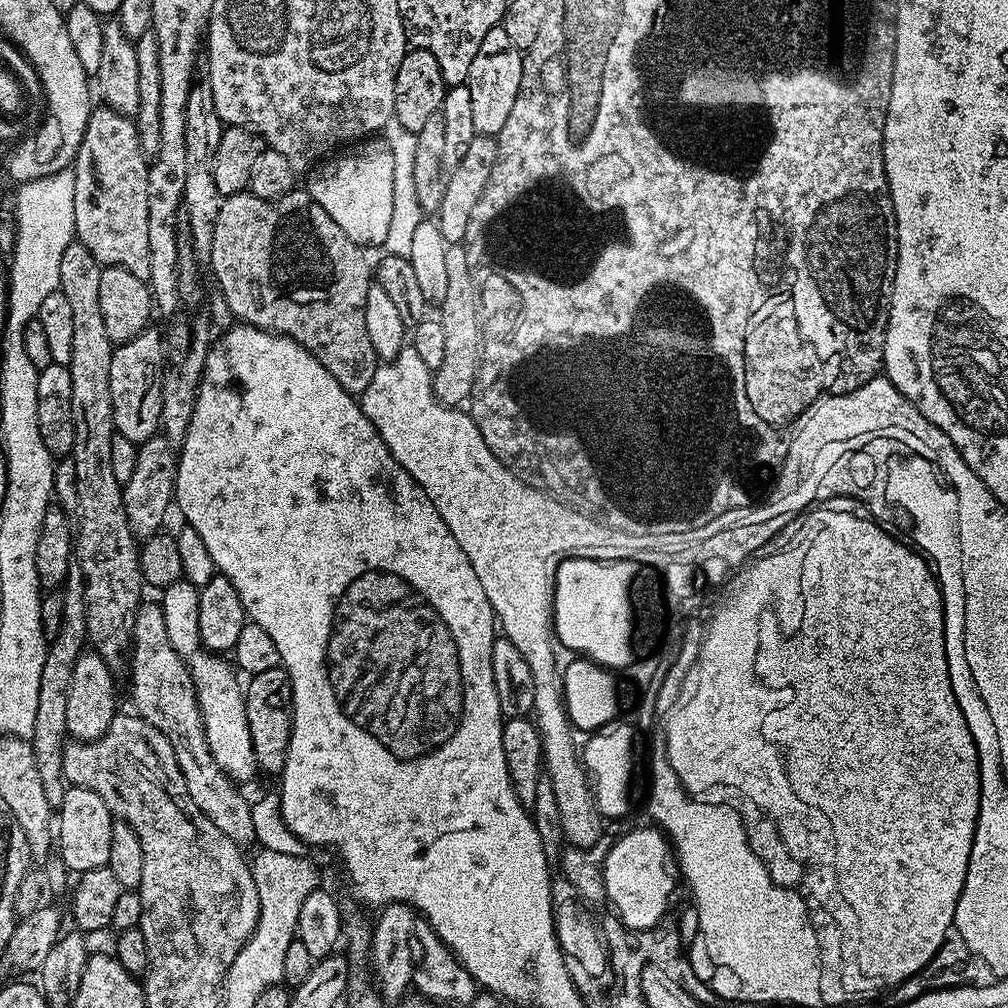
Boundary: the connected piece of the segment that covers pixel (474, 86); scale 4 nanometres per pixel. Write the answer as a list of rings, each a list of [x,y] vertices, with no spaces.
[[[497,26],[482,38],[482,46],[478,46],[478,54],[474,54],[474,63],[470,65],[467,86],[470,90],[470,107],[474,117],[474,130],[478,136],[497,137],[502,126],[506,126],[506,118],[510,118],[510,109],[514,107],[514,98],[518,98],[518,90],[522,86],[522,66],[524,53],[510,42],[506,30]]]

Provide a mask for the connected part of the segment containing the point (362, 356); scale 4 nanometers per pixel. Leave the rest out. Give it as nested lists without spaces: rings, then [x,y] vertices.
[[[245,190],[221,199],[218,222],[214,222],[214,246],[210,269],[212,268],[213,274],[216,275],[216,284],[224,295],[225,306],[236,315],[237,321],[251,324],[253,328],[261,328],[263,332],[288,336],[301,344],[307,352],[314,354],[314,358],[318,358],[318,362],[322,362],[322,366],[326,366],[326,370],[334,374],[338,386],[342,386],[350,393],[359,394],[366,390],[366,386],[370,386],[370,378],[374,378],[378,367],[376,351],[374,346],[370,346],[370,334],[366,334],[366,294],[368,287],[374,282],[374,272],[370,267],[370,260],[368,264],[367,258],[364,257],[364,252],[365,249],[361,245],[355,244],[350,238],[346,238],[346,234],[342,234],[338,222],[334,222],[334,218],[330,218],[330,214],[326,214],[326,210],[318,206],[318,202],[311,200],[307,191],[293,190],[287,192],[281,200],[263,200]]]

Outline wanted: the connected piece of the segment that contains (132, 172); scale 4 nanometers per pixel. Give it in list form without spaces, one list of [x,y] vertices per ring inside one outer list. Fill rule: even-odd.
[[[93,107],[74,165],[75,239],[94,254],[101,266],[122,266],[122,270],[130,270],[130,274],[146,282],[150,278],[150,237],[146,227],[148,166],[149,161],[140,149],[135,123],[110,107]]]

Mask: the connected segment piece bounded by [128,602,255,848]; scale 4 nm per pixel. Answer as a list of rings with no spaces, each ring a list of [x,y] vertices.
[[[145,603],[140,612],[136,615],[135,630],[133,632],[133,644],[130,649],[130,659],[128,671],[130,670],[130,692],[132,700],[136,706],[137,715],[143,717],[148,724],[154,726],[174,749],[176,765],[184,778],[184,785],[187,793],[193,799],[194,804],[212,822],[214,826],[226,834],[235,844],[246,848],[248,844],[255,843],[255,832],[252,821],[251,801],[247,799],[239,790],[241,788],[228,772],[222,770],[221,766],[210,753],[209,743],[206,742],[205,726],[201,720],[200,707],[197,704],[196,687],[193,685],[193,678],[189,674],[181,655],[174,650],[170,644],[170,638],[166,633],[165,616],[157,603]]]

